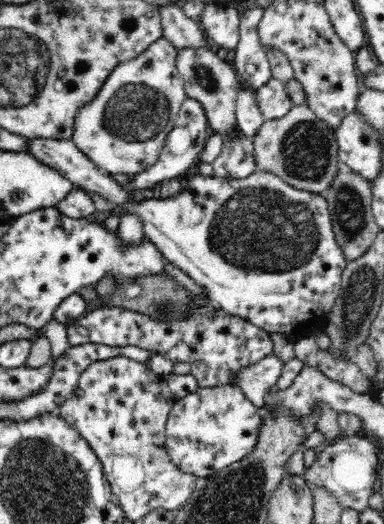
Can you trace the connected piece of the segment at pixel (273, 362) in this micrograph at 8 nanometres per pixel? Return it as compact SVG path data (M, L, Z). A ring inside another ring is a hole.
M278 356L264 357L257 364L242 368L235 379L245 396L257 407L264 404L264 393L273 388L286 365Z

